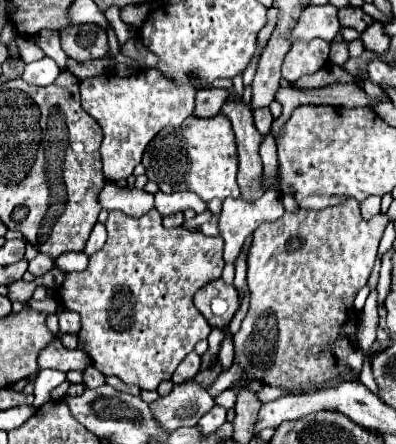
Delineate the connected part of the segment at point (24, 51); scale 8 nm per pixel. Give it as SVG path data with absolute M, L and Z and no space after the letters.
M18 35L16 38L20 58L24 63L37 61L45 57L44 52L36 44L32 36Z

